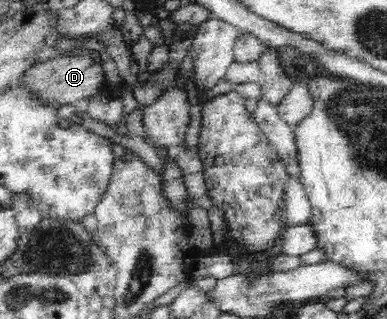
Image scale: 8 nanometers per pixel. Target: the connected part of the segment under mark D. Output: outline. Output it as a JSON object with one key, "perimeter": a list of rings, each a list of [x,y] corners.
{"perimeter":[[[98,50],[50,58],[42,63],[33,64],[22,79],[25,79],[33,93],[39,93],[45,101],[73,105],[75,101],[87,99],[106,89],[107,83],[102,69],[102,54]]]}

